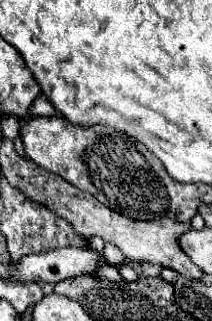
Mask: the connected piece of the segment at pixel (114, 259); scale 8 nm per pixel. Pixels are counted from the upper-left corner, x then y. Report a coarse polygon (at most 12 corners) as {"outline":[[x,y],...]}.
{"outline":[[106,243],[104,259],[110,265],[122,265],[124,255],[122,251]]}

